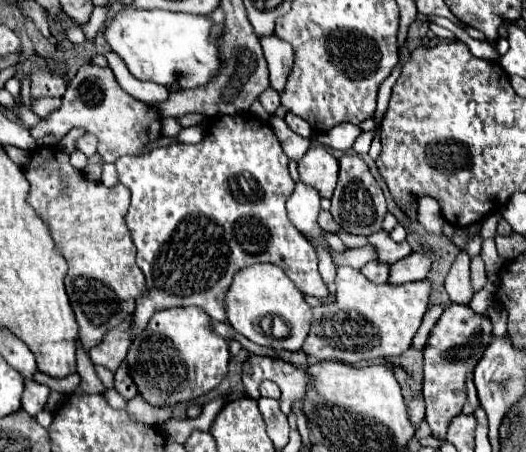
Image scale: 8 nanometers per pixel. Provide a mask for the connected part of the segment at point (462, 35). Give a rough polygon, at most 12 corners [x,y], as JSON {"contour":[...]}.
{"contour":[[429,16],[429,22],[452,31],[459,41],[469,47],[473,55],[499,61],[489,43],[469,37],[449,19]]}

